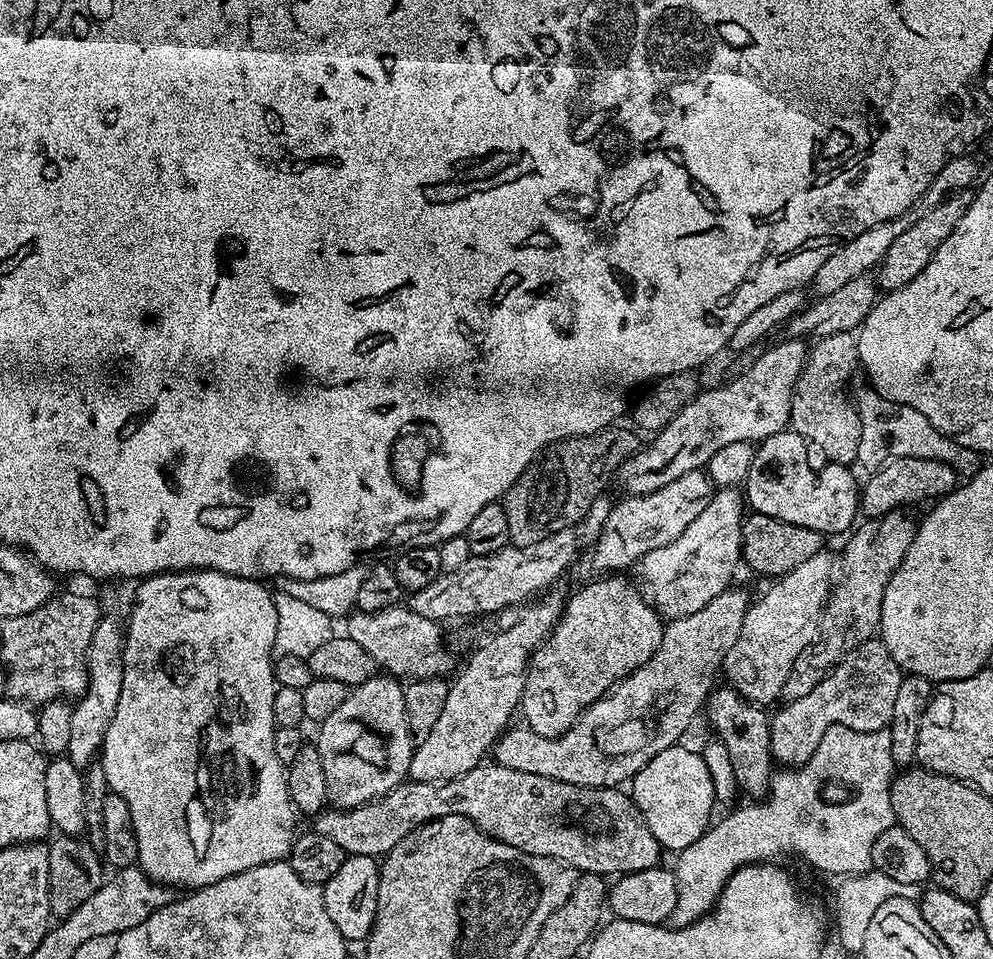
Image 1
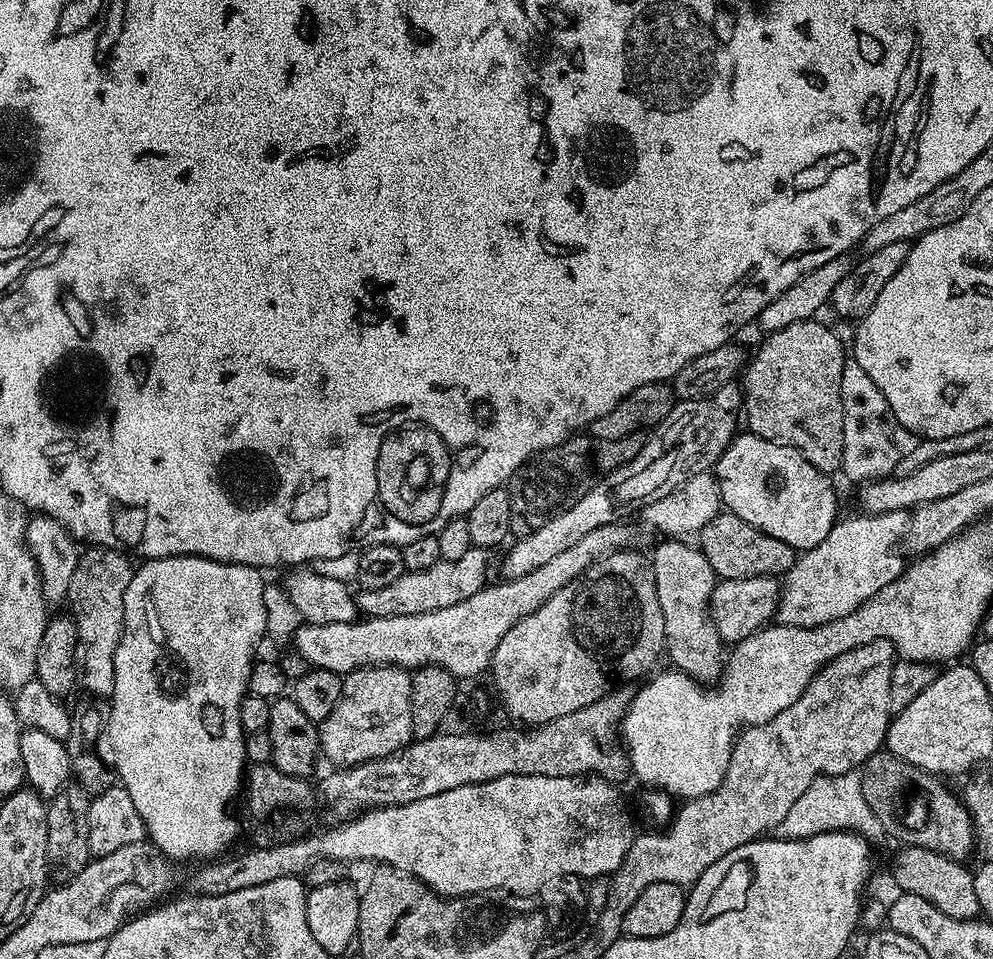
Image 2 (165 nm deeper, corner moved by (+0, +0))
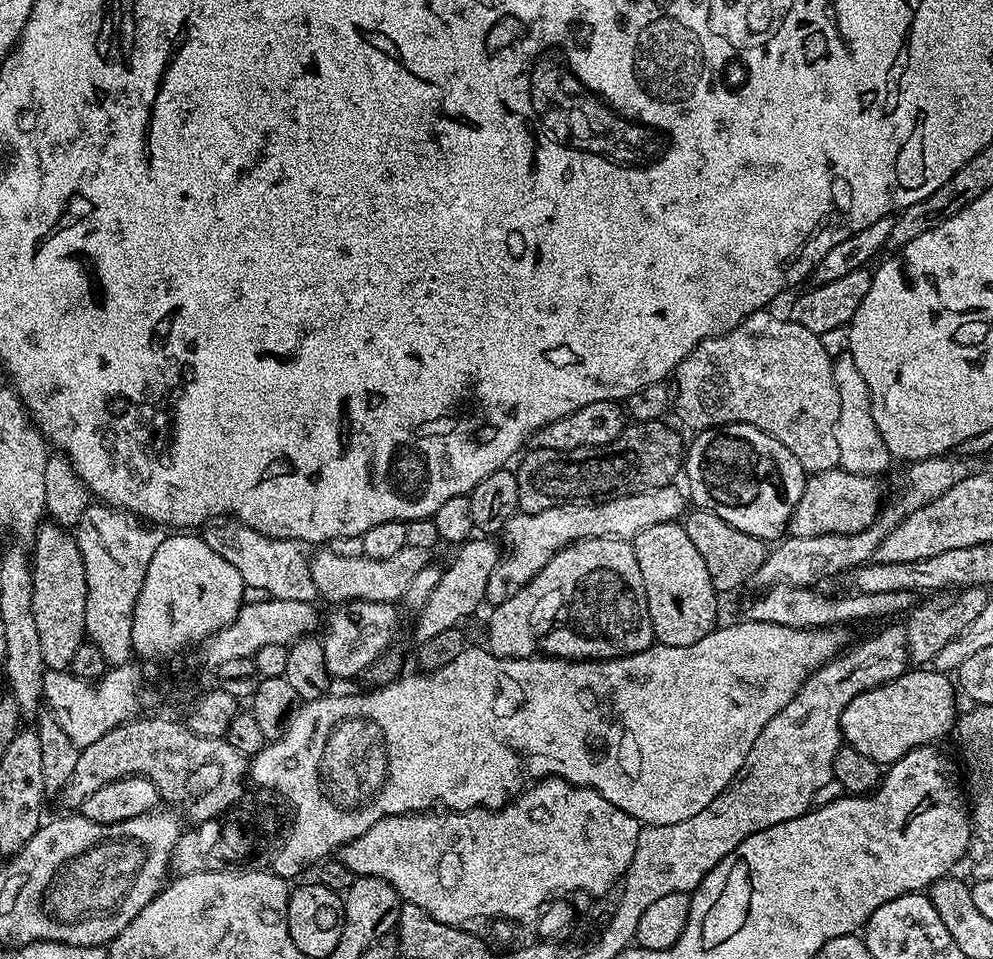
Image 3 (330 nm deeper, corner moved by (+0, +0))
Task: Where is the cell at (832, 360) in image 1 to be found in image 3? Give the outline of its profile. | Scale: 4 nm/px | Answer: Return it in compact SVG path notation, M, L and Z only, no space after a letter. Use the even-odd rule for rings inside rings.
M768 310L752 312L741 324L734 326L734 330L704 340L694 350L690 350L690 354L686 354L686 358L676 367L674 373L674 381L676 380L676 388L674 384L674 412L676 408L677 418L686 427L692 428L691 430L720 428L724 424L749 424L774 438L778 438L778 442L782 442L782 446L786 446L786 450L790 450L790 454L794 454L794 458L798 458L798 462L802 462L805 473L825 472L837 467L840 463L838 434L836 433L838 426L838 386L834 382L833 357L826 354L826 349L822 346L819 336L815 336L813 332L806 330L806 326L798 326L790 318L779 320L778 317L771 316L770 313L771 311Z

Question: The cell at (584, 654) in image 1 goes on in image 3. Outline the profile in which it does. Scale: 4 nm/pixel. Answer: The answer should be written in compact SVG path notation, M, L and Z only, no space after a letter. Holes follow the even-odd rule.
M594 538L567 544L534 579L491 611L486 647L498 658L542 655L557 656L560 660L613 660L638 654L654 643L642 570L638 570L638 558L627 540Z

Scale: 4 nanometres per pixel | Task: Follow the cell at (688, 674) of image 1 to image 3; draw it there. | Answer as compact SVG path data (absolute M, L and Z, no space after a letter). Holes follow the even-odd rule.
M952 454L931 456L928 460L918 460L907 465L904 472L904 481L900 484L900 493L892 500L892 505L881 511L876 523L871 524L866 530L858 534L822 534L821 536L793 536L781 539L775 545L776 548L767 553L758 566L754 577L755 583L760 583L761 589L773 588L776 584L798 584L801 588L820 586L823 580L836 576L839 572L851 573L853 568L859 568L861 564L867 564L875 557L876 549L884 541L884 535L896 524L900 524L914 510L934 502L950 486L954 486L959 480L964 480L970 475L963 459Z

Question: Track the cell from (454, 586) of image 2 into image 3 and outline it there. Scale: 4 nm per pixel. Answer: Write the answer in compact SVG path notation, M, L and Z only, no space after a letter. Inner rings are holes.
M403 548L391 558L371 560L369 556L358 558L341 558L338 554L327 550L320 550L310 560L310 578L314 578L316 595L322 601L329 600L329 605L349 604L352 600L365 600L366 602L382 602L383 604L396 604L404 599L404 587L430 563L429 550L417 548Z

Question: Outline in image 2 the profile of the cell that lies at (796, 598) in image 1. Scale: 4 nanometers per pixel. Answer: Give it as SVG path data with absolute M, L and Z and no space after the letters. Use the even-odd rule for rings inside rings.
M883 512L877 516L871 514L859 514L852 516L849 520L837 519L835 526L808 552L797 555L796 565L783 577L780 604L776 607L775 619L782 624L790 626L802 626L813 628L822 626L831 620L842 618L862 602L874 598L882 586L890 586L904 572L906 560L900 557L902 553L902 537L908 527L908 512Z

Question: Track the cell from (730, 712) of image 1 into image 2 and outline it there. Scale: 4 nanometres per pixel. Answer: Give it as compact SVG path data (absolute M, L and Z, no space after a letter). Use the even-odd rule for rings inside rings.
M664 538L659 542L661 544L650 552L650 563L662 606L664 652L672 659L673 669L701 682L719 681L726 663L726 648L710 611L712 591L718 583L716 572L695 543L684 538Z

